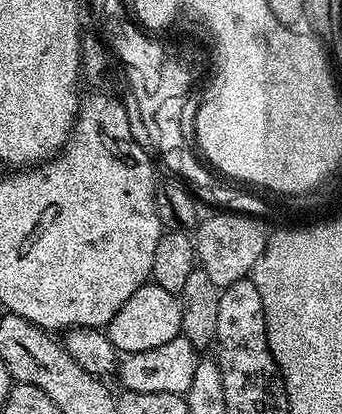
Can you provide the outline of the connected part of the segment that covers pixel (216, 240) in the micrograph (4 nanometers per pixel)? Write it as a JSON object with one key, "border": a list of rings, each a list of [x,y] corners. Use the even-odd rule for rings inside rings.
{"border":[[[221,211],[217,219],[199,225],[195,229],[195,256],[200,267],[207,270],[211,282],[219,289],[231,286],[231,282],[246,279],[265,249],[266,225],[260,219]]]}

